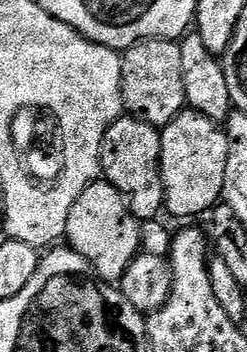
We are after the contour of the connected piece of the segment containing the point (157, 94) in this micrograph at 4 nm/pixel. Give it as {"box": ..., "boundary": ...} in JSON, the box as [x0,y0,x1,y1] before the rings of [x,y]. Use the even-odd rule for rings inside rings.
{"box":[122,39,186,129],"boundary":[[[147,39],[145,43],[138,43],[134,47],[126,48],[122,55],[122,105],[133,118],[144,121],[148,125],[152,125],[159,129],[166,127],[175,117],[177,117],[177,115],[182,114],[186,107],[186,94],[184,93],[184,73],[180,73],[180,46],[175,40]]]}

